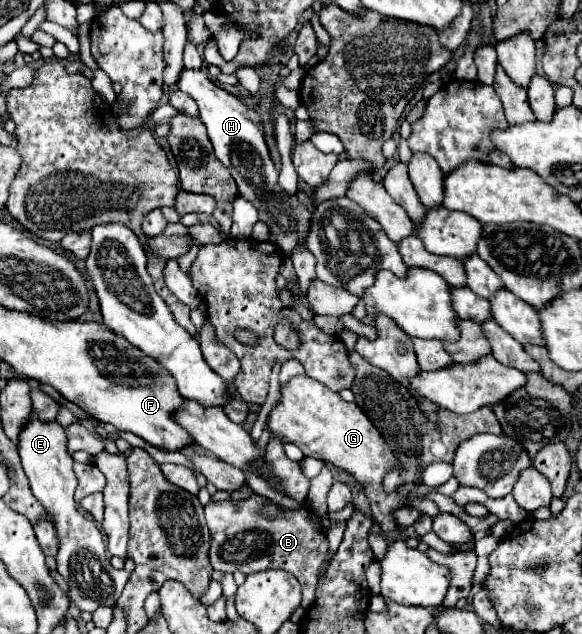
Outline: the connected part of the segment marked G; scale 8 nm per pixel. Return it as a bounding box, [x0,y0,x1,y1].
[268,376,406,534]

